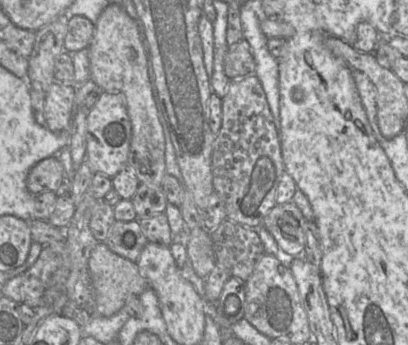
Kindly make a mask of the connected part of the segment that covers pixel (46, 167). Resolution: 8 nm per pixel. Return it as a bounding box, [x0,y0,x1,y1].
[26,156,64,195]

